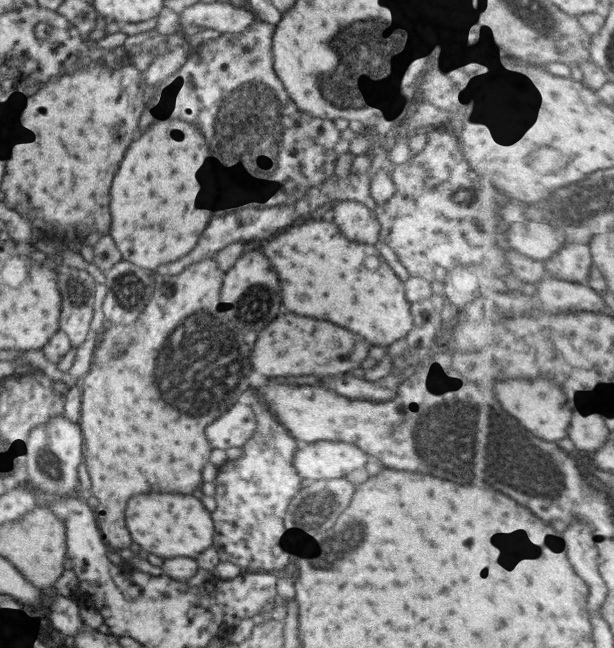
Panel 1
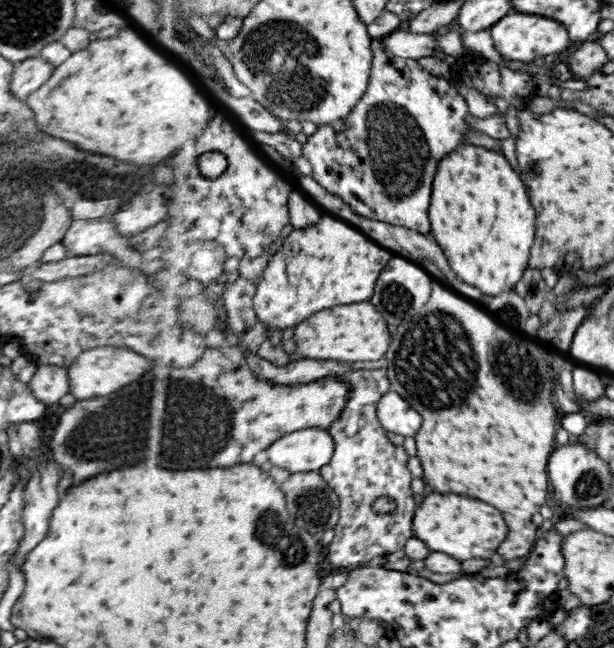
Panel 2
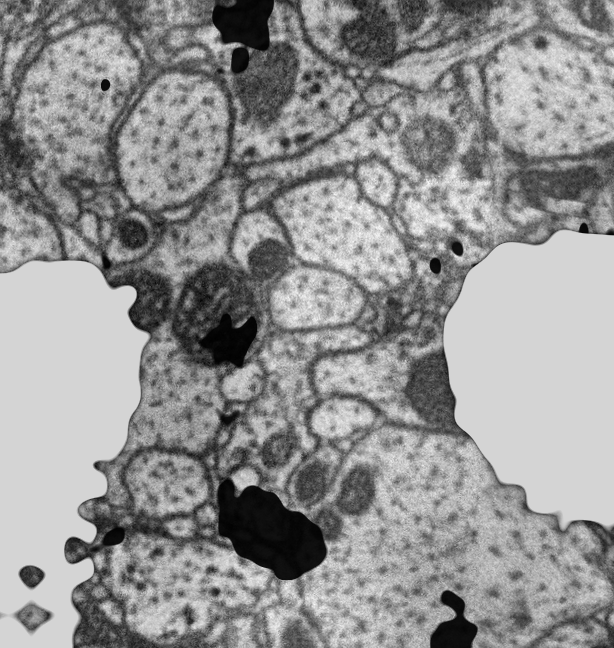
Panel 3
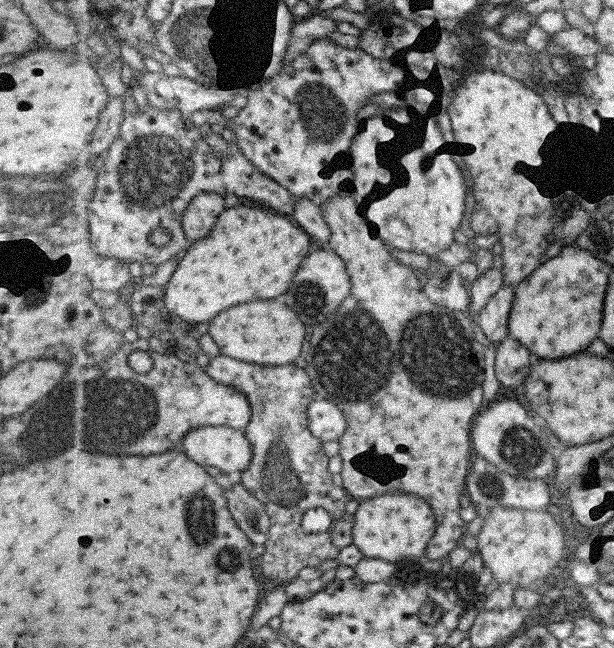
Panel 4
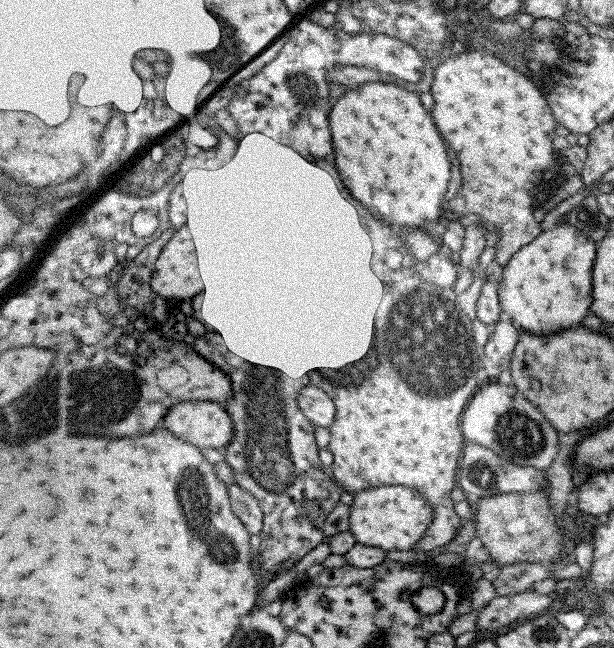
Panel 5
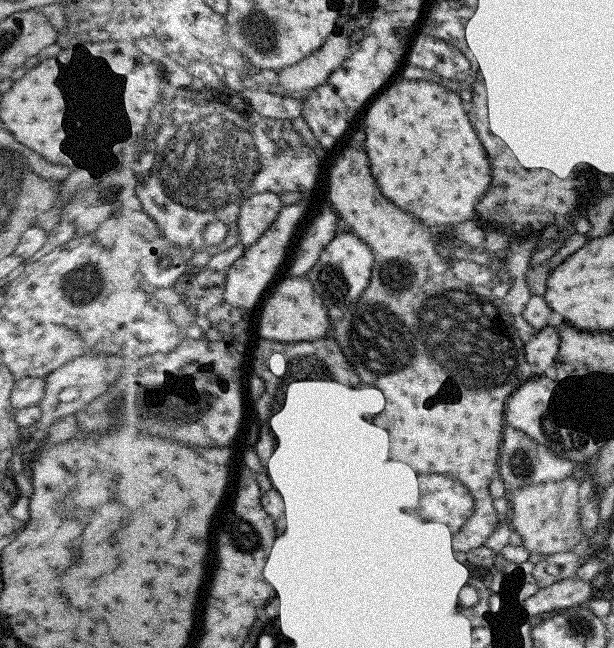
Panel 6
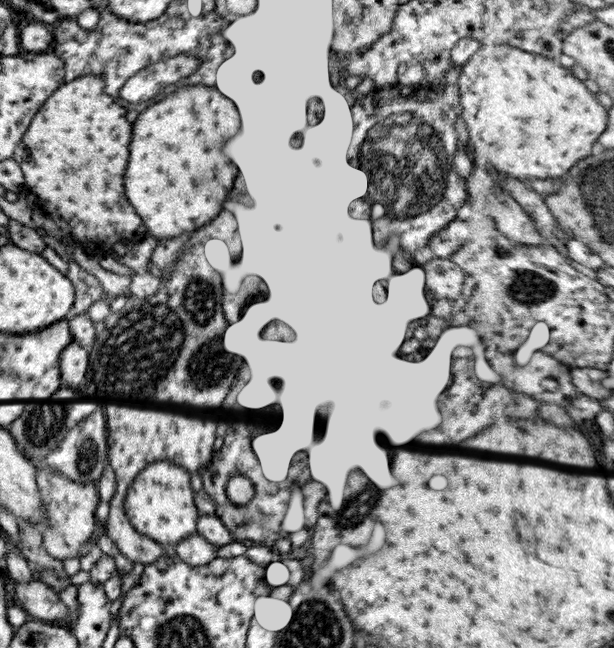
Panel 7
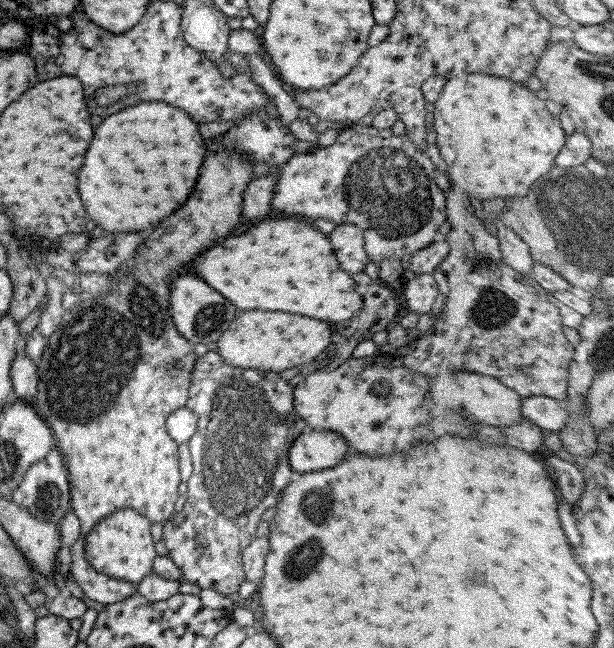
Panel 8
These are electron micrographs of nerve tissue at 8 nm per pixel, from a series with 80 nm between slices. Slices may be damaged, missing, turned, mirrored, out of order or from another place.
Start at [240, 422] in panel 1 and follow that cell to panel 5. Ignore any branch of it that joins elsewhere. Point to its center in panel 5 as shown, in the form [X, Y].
[318, 407]

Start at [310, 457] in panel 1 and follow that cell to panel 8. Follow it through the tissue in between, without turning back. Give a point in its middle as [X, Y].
[311, 452]

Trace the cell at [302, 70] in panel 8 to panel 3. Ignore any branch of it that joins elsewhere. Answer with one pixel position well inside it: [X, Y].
[366, 0]

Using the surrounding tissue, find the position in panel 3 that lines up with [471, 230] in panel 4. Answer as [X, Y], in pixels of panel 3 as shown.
[108, 180]

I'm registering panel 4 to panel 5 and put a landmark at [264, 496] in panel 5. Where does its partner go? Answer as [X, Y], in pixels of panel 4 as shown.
[272, 510]

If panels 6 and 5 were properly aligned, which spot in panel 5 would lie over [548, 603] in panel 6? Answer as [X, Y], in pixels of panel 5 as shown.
[513, 610]

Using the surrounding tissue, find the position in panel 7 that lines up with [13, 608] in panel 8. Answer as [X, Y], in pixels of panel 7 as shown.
[50, 574]

